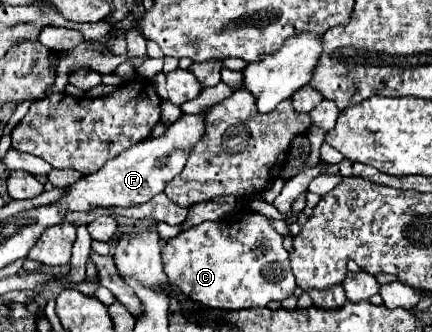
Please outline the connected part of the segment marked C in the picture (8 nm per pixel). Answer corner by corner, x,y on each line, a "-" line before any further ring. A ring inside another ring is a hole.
246,210
216,222
202,222
170,238
162,248
162,262
170,284
208,308
266,306
268,302
282,302
296,288
282,236
270,226
266,216

